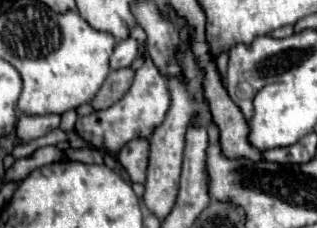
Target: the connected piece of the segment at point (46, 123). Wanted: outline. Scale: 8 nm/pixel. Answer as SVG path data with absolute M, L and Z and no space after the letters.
M22 113L16 125L18 137L28 143L32 139L38 139L46 135L48 131L56 129L60 125L60 115L26 115Z

